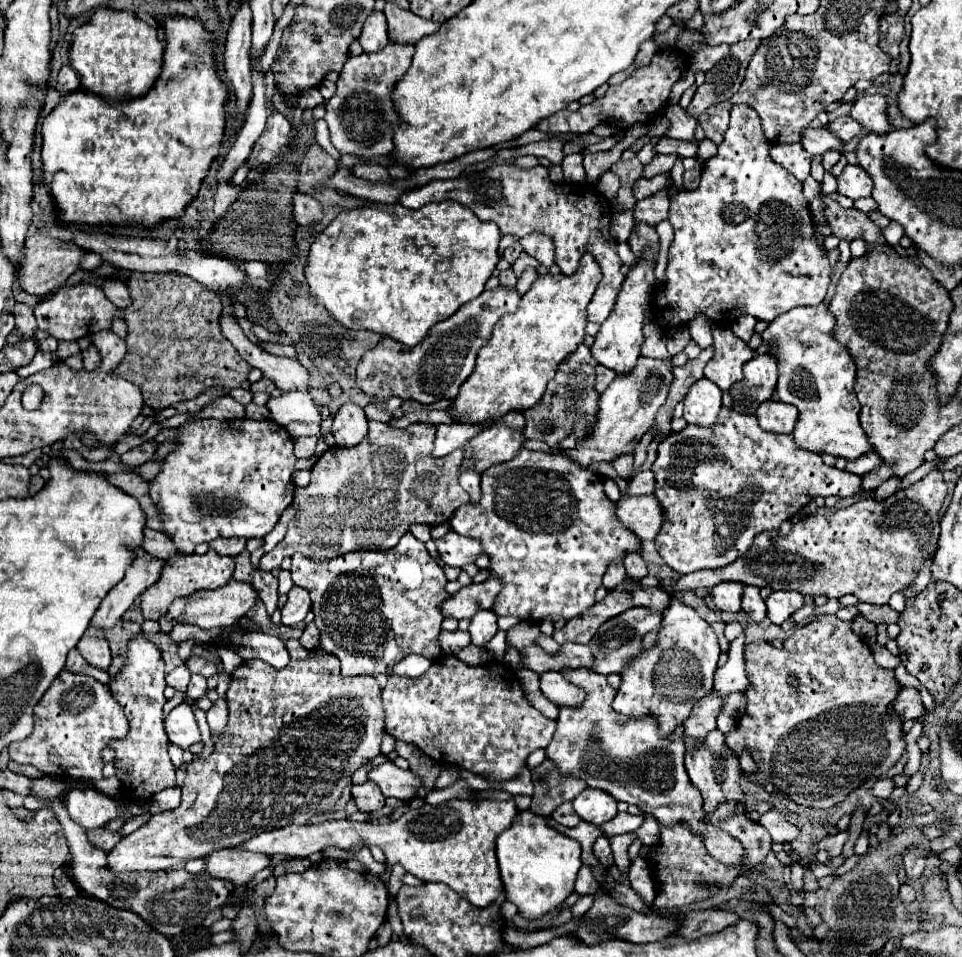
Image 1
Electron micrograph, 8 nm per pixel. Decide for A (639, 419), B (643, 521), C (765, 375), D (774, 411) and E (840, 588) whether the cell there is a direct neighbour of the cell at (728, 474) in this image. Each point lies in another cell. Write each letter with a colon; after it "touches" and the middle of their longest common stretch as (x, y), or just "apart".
A: apart
B: touches (662, 512)
C: touches (742, 413)
D: touches (767, 430)
E: touches (735, 558)

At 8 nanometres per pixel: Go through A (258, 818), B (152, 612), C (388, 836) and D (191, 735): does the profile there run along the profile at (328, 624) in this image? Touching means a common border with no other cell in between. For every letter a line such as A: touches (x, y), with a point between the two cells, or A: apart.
A: touches (340, 668)
B: apart
C: apart
D: apart

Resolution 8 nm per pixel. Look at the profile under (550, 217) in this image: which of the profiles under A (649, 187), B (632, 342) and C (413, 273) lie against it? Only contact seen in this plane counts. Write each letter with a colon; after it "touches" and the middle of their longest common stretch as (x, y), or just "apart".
A: apart
B: touches (615, 301)
C: touches (461, 205)

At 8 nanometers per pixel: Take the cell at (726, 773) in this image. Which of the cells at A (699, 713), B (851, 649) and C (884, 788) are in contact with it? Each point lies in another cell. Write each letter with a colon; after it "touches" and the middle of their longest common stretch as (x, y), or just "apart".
A: touches (706, 735)
B: touches (729, 748)
C: apart

